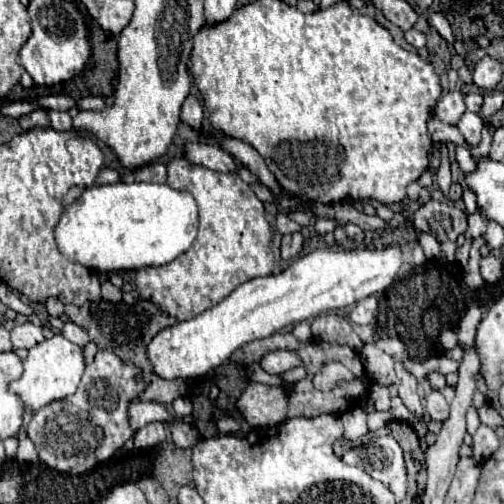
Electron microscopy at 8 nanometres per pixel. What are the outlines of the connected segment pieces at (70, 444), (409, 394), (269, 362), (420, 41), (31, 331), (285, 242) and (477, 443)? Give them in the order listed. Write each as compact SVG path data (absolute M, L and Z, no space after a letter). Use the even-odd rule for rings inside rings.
M100 349L94 363L86 367L74 395L54 401L32 415L26 433L36 445L40 461L50 469L72 475L108 461L134 435L128 427L128 403L144 389L144 383L136 379L138 373L138 367L126 365L112 351Z
M394 359L394 369L396 369L396 387L398 387L398 395L404 399L404 405L414 411L416 415L422 415L424 409L420 405L418 393L416 393L416 377L404 367L404 363L400 359Z
M272 351L266 353L260 361L260 367L272 375L282 375L298 365L302 365L302 359L296 351Z
M408 29L408 31L404 33L404 37L406 37L406 41L408 41L412 47L416 47L416 49L422 49L422 47L426 45L424 33L420 33L420 31L416 31L416 29Z
M22 323L22 325L16 325L12 329L12 345L14 349L30 349L38 343L44 341L44 335L42 335L42 327L38 325L32 325L32 323Z
M302 233L284 235L282 237L282 247L280 247L282 259L296 259L300 255L300 251L302 251L302 241L304 241Z
M480 425L478 431L474 433L474 459L478 459L478 463L486 461L494 451L498 451L500 447L500 441L494 433L494 429L486 427L486 425Z

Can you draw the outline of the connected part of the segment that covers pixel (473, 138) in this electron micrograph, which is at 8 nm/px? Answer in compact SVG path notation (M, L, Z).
M466 111L458 123L458 129L464 137L464 141L474 147L480 143L480 131L482 131L482 119L476 115L476 113L470 113Z

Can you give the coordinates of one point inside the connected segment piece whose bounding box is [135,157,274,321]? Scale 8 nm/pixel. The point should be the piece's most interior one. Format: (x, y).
(233, 245)

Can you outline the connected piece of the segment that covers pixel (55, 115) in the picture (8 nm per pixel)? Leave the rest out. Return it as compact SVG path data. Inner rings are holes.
M48 111L50 117L50 125L56 131L70 131L72 129L72 117L70 113L62 113L62 111Z

